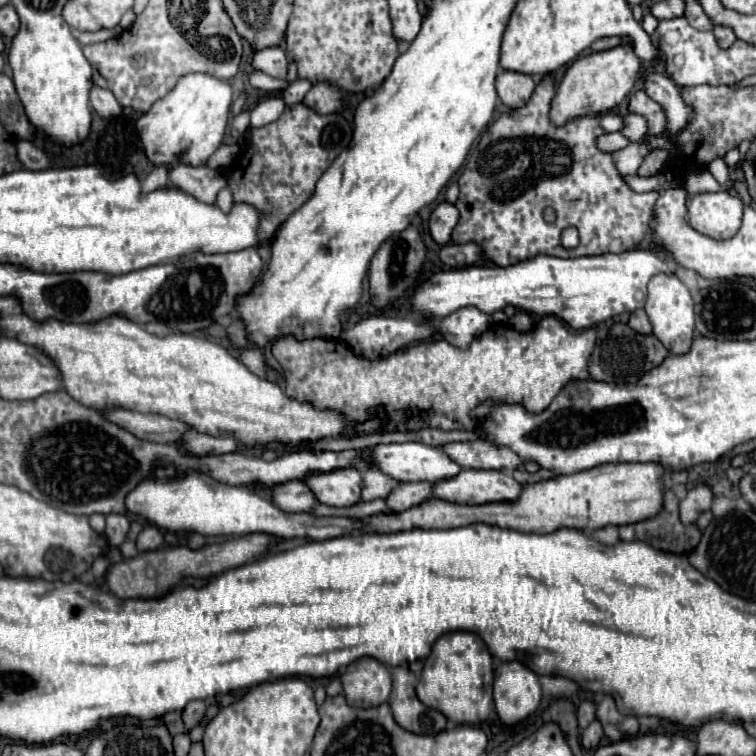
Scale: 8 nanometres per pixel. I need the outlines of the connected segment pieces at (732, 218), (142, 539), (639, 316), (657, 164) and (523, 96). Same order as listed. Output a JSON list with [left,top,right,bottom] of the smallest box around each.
[[688,192,742,240],[136,524,164,552],[628,310,652,334],[638,148,670,176],[496,70,536,108]]

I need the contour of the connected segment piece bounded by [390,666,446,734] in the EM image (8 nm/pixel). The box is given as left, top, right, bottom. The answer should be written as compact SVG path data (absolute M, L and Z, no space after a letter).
M404 666L394 668L392 676L394 676L394 688L396 688L390 698L394 720L404 730L410 730L414 734L438 734L440 730L444 730L446 728L444 714L424 706L418 700L414 692L416 676Z

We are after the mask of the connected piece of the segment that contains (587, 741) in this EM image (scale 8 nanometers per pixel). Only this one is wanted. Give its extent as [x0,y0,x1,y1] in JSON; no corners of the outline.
[582,720,604,748]

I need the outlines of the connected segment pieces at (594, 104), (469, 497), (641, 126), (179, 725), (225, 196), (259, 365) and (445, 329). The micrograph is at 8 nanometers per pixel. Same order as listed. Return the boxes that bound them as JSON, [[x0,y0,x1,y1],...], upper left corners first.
[[550,44,640,126],[432,468,522,504],[620,114,648,142],[163,711,185,736],[216,186,232,212],[240,348,268,376],[438,306,490,348]]

